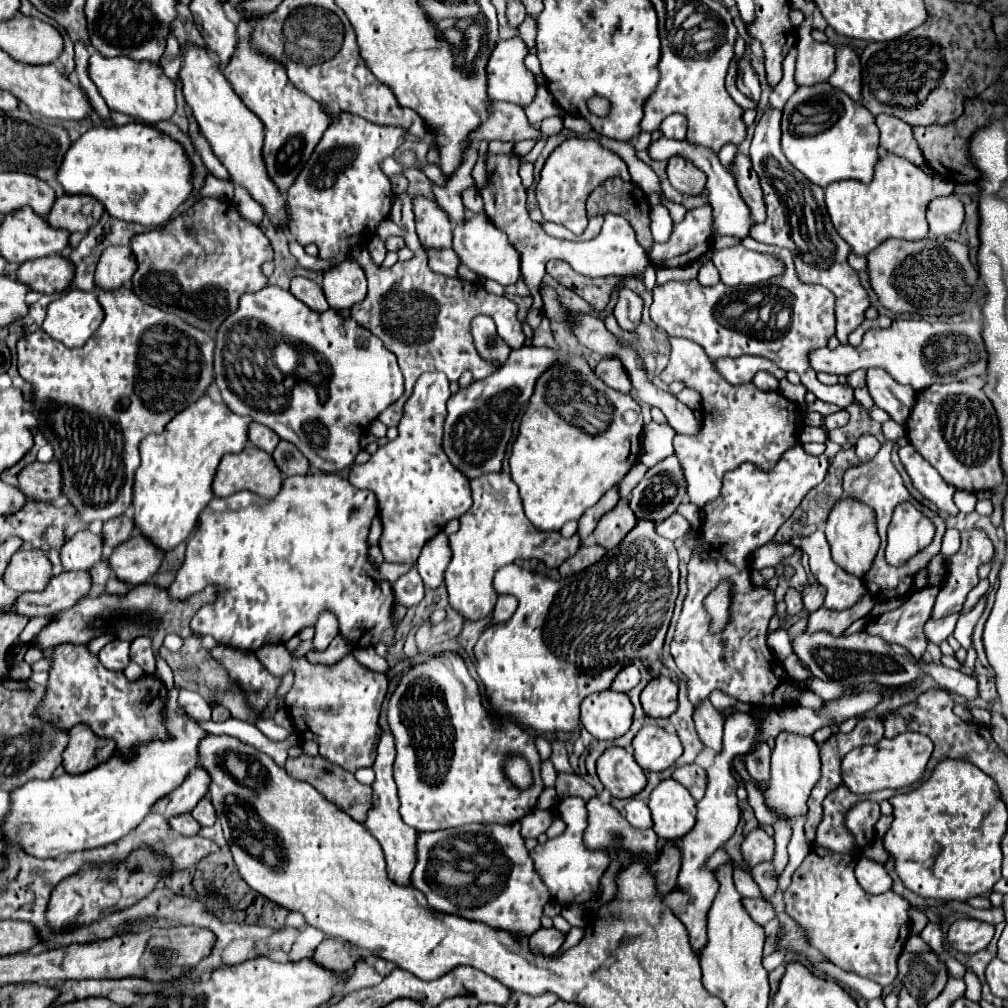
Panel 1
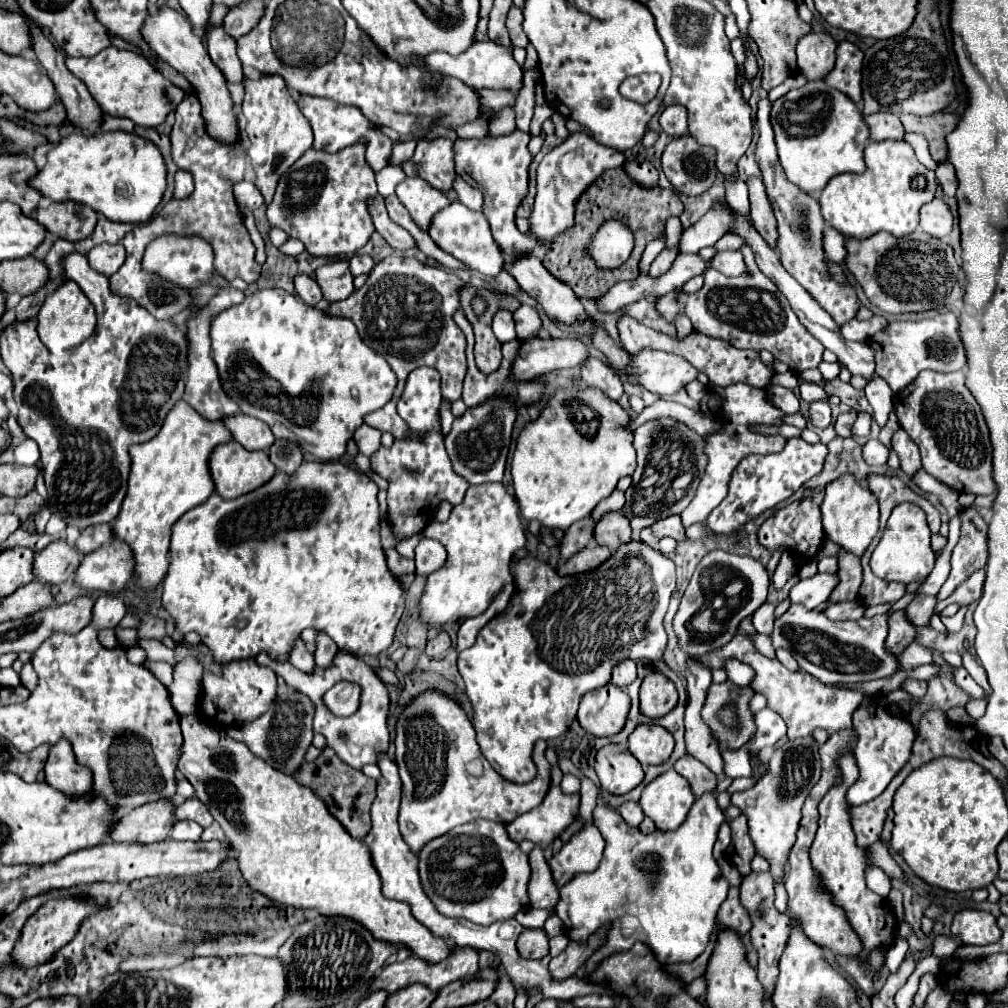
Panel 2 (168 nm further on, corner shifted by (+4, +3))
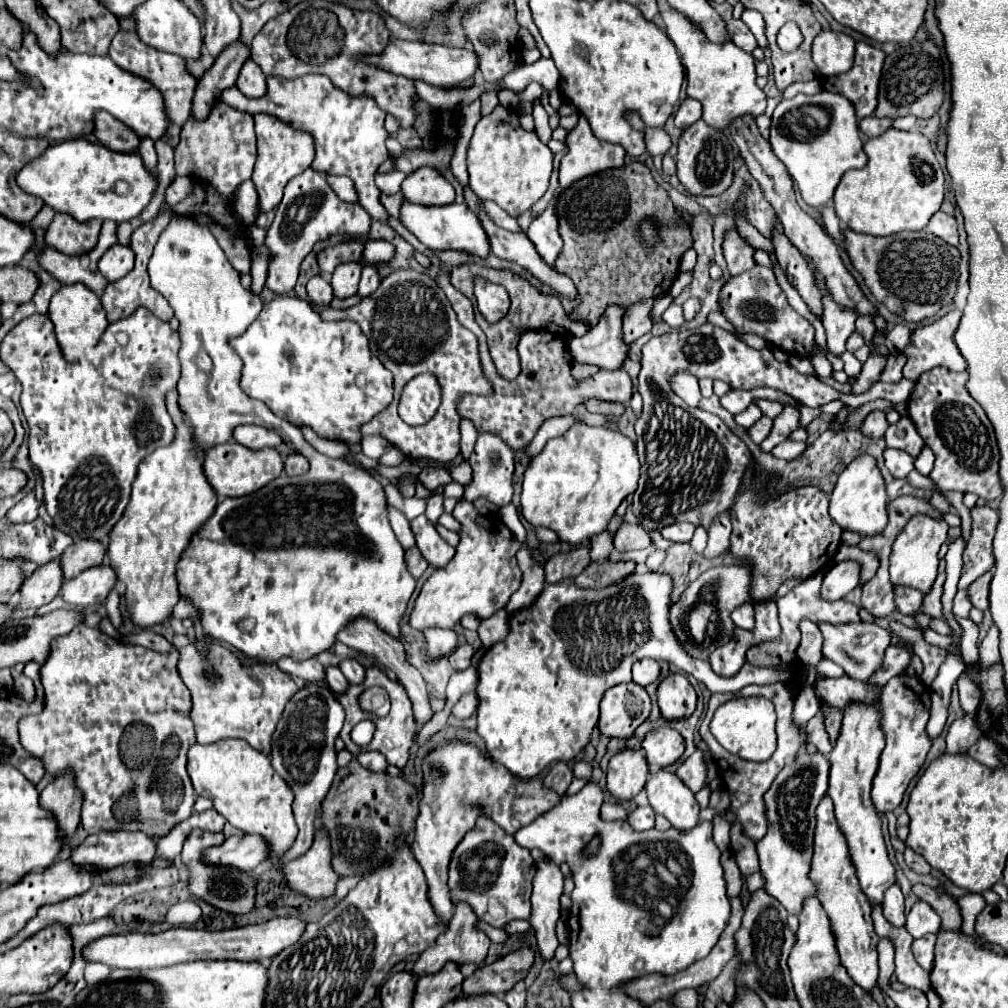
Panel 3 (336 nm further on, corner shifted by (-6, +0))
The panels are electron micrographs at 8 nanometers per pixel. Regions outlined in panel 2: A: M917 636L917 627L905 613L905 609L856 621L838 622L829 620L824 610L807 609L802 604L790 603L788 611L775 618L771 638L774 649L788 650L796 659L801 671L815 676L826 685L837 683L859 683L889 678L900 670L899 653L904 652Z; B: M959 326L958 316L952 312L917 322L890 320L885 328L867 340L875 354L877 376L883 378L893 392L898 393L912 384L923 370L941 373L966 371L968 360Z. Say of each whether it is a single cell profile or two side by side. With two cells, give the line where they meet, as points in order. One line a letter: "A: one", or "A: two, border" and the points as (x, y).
A: two, border (889, 613), (886, 618), (884, 644), (889, 651), (898, 655)
B: one

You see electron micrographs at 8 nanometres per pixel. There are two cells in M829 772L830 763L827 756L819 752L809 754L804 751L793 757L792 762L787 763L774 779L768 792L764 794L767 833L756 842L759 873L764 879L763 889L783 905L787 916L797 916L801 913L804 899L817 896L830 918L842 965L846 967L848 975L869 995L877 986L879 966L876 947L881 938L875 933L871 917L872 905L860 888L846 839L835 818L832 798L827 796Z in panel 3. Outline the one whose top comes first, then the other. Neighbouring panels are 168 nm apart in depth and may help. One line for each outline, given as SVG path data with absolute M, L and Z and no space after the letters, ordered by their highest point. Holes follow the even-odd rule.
M802 752L793 757L792 762L787 763L779 772L768 792L764 794L765 813L768 822L767 833L756 842L756 850L759 857L759 873L762 875L763 889L768 895L778 900L787 916L797 916L801 913L803 902L806 897L817 896L818 887L810 878L811 859L814 849L815 835L815 809L820 800L827 796L829 787L828 774L830 772L829 758L822 753L809 754Z
M824 796L815 809L815 835L810 878L818 887L817 898L830 918L835 935L835 946L848 975L869 995L877 986L878 951L880 936L875 933L871 917L872 905L860 888L846 839L839 830L830 796Z

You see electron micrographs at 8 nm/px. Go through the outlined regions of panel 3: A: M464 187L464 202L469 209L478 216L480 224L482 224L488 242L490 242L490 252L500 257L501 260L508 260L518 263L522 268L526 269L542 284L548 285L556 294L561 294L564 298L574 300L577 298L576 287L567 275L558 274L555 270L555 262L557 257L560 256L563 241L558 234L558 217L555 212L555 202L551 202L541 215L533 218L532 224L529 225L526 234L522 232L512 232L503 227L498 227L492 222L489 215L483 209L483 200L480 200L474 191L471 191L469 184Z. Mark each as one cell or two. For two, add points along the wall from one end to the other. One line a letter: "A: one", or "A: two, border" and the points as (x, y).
A: two, border (526, 234), (535, 251), (550, 267), (554, 268)

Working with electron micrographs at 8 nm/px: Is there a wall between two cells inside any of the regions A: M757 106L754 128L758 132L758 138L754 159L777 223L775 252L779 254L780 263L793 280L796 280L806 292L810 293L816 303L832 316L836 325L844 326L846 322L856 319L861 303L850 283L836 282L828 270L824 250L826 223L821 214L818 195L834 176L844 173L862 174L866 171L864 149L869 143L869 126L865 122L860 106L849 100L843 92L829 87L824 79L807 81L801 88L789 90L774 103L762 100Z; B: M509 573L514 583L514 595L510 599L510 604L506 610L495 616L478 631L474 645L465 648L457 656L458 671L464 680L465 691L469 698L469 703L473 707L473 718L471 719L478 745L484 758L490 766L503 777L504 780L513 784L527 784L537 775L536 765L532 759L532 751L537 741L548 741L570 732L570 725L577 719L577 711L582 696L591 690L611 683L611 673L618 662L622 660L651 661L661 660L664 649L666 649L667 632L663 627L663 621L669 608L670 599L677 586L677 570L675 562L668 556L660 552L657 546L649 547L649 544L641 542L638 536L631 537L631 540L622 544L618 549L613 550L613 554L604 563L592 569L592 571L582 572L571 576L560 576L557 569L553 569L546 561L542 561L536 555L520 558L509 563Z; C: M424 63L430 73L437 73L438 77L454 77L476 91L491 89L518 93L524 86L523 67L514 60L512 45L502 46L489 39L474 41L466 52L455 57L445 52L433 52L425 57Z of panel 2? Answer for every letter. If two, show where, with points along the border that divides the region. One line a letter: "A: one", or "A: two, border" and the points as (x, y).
A: two, border (772, 103), (769, 122), (779, 164), (791, 181), (817, 196)
B: one
C: one

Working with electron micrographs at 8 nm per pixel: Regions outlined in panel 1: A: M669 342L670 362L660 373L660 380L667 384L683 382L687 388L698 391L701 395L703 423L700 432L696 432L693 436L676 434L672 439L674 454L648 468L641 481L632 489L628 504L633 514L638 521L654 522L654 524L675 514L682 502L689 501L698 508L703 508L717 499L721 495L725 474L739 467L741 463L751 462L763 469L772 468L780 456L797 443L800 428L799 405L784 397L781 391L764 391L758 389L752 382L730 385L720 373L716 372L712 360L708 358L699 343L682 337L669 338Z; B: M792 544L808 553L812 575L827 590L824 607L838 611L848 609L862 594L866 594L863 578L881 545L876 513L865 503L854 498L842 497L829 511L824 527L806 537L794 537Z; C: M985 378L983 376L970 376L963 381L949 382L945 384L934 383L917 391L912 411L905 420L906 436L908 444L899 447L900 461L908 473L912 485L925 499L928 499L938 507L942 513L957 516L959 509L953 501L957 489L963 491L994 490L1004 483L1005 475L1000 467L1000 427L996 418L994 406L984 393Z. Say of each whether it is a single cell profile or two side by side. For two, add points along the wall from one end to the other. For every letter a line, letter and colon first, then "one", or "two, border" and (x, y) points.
A: two, border (674, 453), (682, 467), (688, 500)
B: two, border (824, 527), (823, 531), (829, 544), (831, 557), (848, 572), (862, 579)
C: two, border (909, 442), (940, 476), (956, 489)

